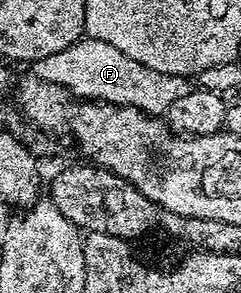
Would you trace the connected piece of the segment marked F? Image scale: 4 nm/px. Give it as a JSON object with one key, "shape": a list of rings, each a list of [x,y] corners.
{"shape":[[[87,37],[70,45],[70,49],[62,49],[62,53],[42,57],[34,64],[34,74],[38,79],[66,88],[75,98],[117,103],[119,107],[133,107],[153,117],[163,116],[178,97],[186,97],[186,93],[194,90],[191,78],[158,73],[158,69],[150,69],[142,65],[142,61],[134,61],[134,57],[126,57],[122,49]]]}

